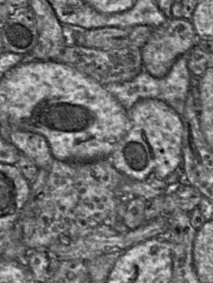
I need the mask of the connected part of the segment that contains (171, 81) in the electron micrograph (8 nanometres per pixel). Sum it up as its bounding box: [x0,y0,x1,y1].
[103,54,193,116]

